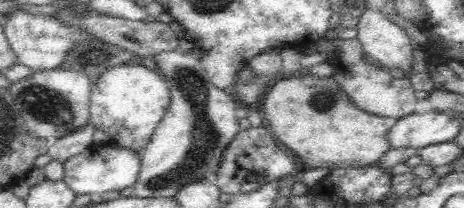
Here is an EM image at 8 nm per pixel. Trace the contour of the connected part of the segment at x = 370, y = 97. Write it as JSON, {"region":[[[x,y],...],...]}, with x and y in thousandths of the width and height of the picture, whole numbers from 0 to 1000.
{"region":[[[767,183],[735,192],[716,279],[716,351],[711,385],[733,413],[774,529],[810,548],[819,563],[836,563],[843,587],[869,558],[881,558],[894,538],[899,462],[881,375],[869,365],[847,375],[832,327],[808,322],[808,308],[782,288],[782,216]]]}

